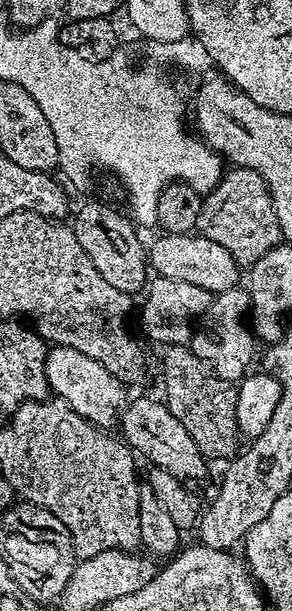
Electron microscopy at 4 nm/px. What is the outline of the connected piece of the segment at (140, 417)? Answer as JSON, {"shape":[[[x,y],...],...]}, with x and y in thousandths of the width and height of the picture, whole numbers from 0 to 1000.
{"shape":[[[462,653],[425,664],[404,687],[404,704],[414,707],[414,717],[452,740],[493,745],[514,756],[510,759],[548,764],[551,769],[572,769],[599,782],[623,787],[647,784],[682,784],[695,777],[695,756],[702,746],[682,736],[675,722],[647,712],[647,702],[579,676],[568,658],[531,653]]]}

